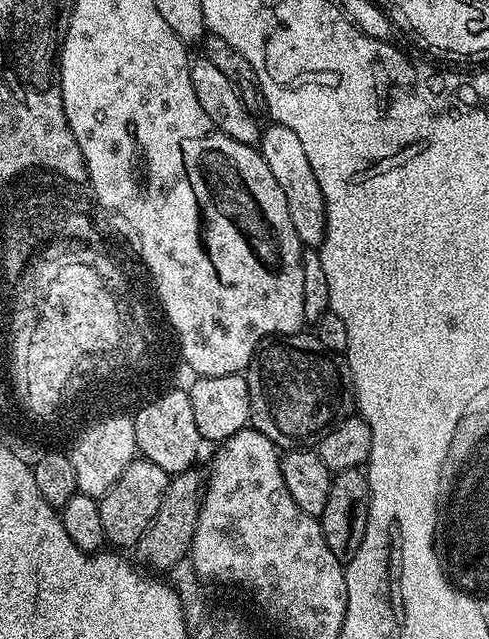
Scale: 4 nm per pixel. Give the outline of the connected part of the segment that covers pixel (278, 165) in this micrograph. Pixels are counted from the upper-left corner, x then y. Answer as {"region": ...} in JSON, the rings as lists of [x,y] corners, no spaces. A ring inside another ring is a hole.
{"region":[[[268,124],[263,127],[258,149],[274,180],[278,180],[278,188],[282,188],[286,196],[286,208],[290,208],[290,221],[294,224],[294,232],[298,232],[298,240],[305,247],[318,248],[324,242],[326,232],[324,197],[322,188],[318,188],[318,176],[314,176],[314,168],[310,168],[310,160],[306,160],[298,136],[290,132],[290,128]]]}

